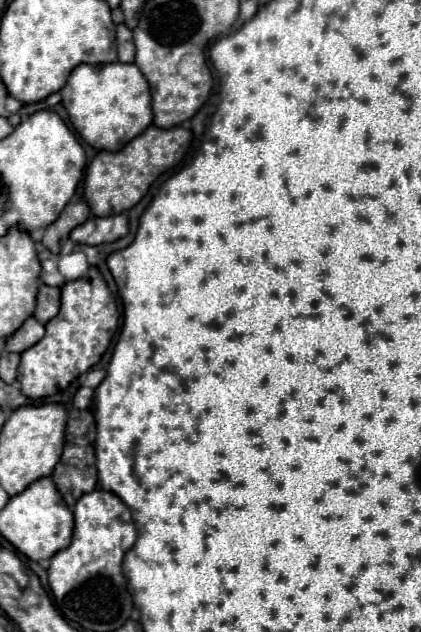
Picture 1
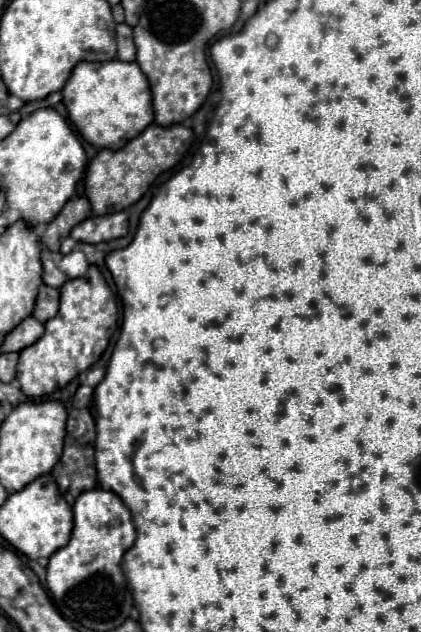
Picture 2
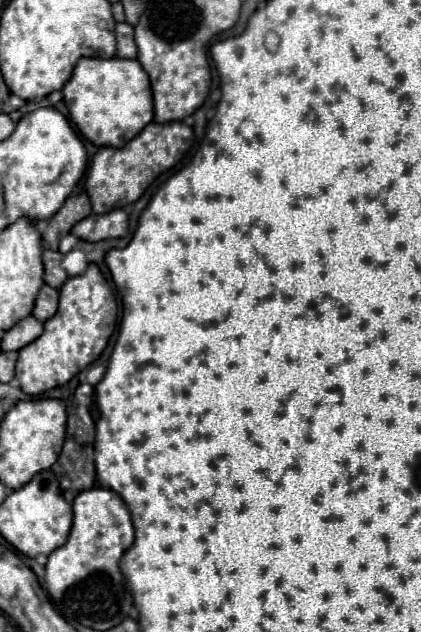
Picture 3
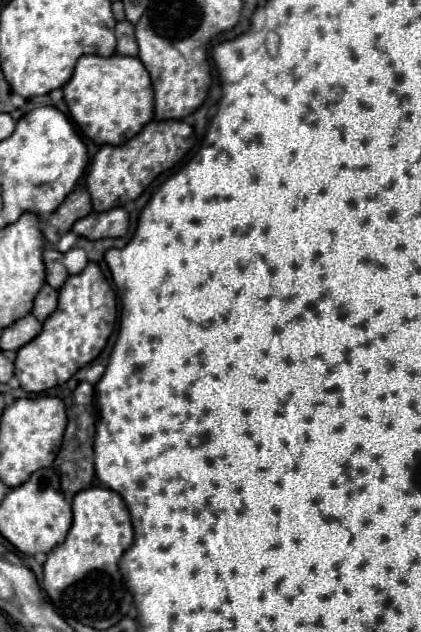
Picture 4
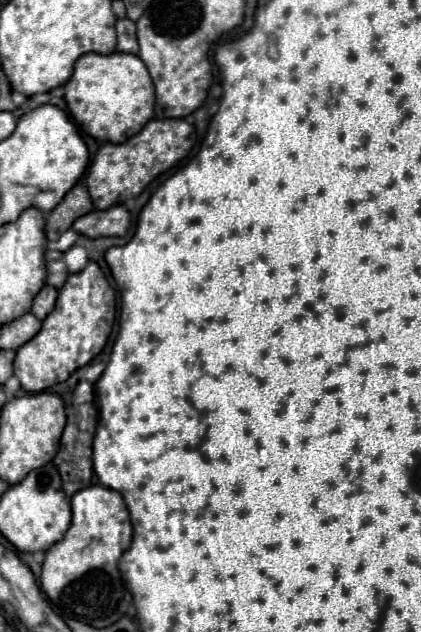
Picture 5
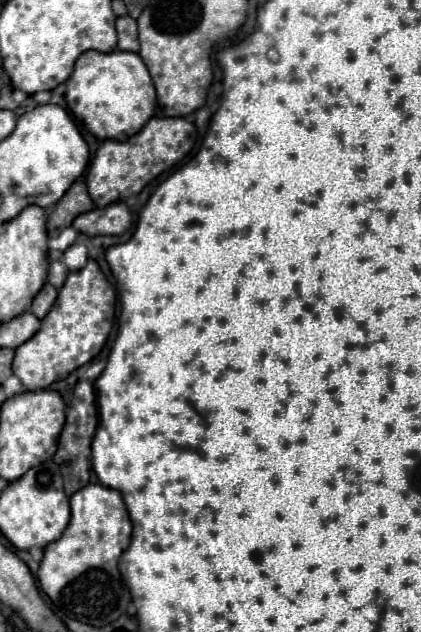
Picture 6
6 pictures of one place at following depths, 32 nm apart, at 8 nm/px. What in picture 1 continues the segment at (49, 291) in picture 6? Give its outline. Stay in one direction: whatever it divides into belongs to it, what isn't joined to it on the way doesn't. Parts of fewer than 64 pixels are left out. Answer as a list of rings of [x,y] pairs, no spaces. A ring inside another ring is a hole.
[[[40,286],[38,292],[38,306],[36,306],[36,320],[40,320],[40,324],[48,324],[48,320],[52,320],[52,316],[56,316],[60,308],[60,288],[52,288],[52,286]]]

